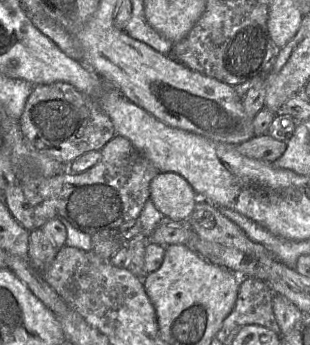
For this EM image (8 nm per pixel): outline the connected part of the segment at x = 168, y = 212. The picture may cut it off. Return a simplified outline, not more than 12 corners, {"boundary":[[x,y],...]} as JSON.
{"boundary":[[159,172],[150,199],[162,215],[188,220],[196,192],[179,174]]}

